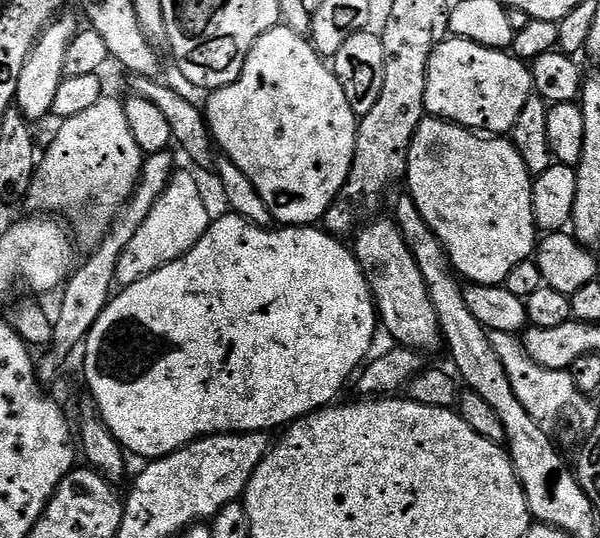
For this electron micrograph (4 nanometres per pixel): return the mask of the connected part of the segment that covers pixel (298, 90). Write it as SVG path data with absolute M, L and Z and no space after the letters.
M286 26L269 29L265 34L261 34L261 38L257 38L253 50L249 50L247 61L239 77L229 86L214 89L208 96L211 97L207 100L207 108L205 104L205 123L211 131L212 141L217 145L218 151L220 148L223 151L222 155L226 159L232 160L237 166L237 170L241 170L241 174L245 174L245 178L249 178L249 182L253 182L257 194L261 194L261 202L265 202L265 206L269 206L272 221L283 226L318 225L329 210L331 203L339 197L341 189L347 185L347 175L351 172L351 163L355 157L355 139L359 133L359 120L353 106L349 106L349 102L345 98L345 90L341 90L341 82L335 77L328 61L315 51L310 39L304 33L294 32L293 29Z

